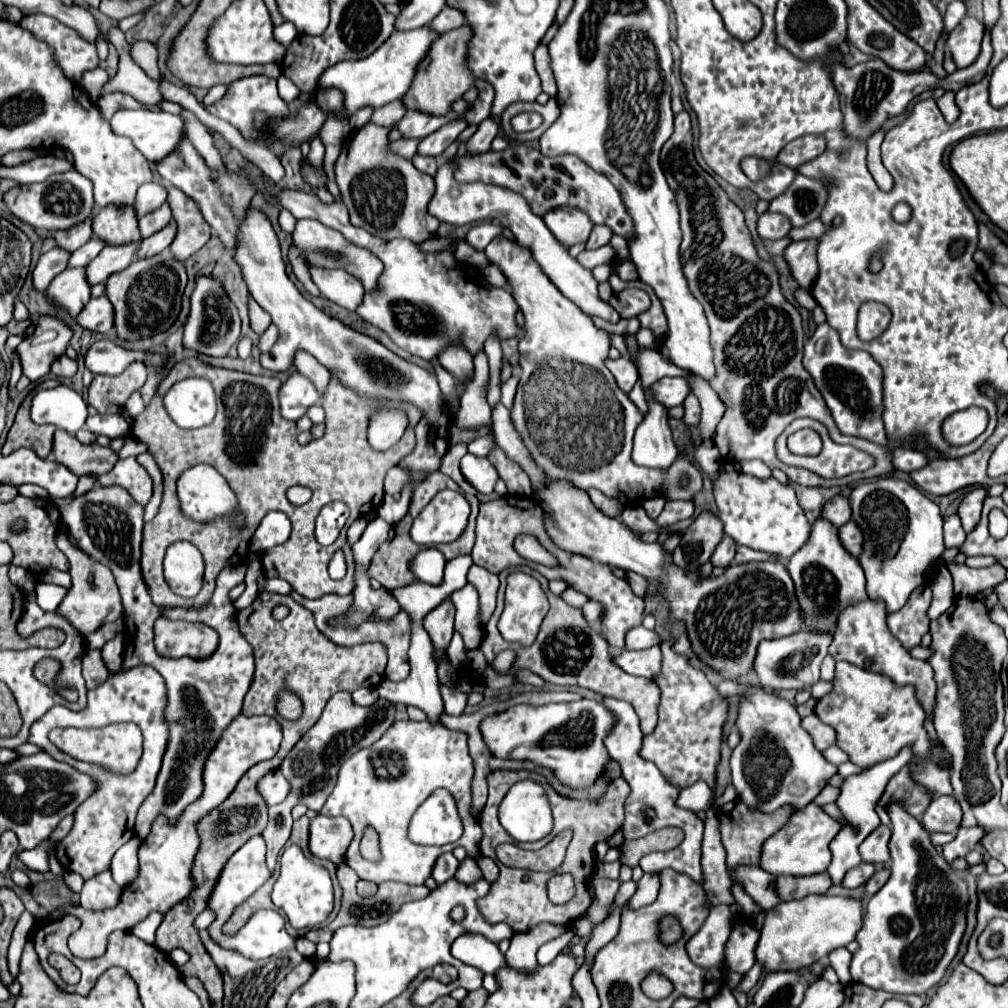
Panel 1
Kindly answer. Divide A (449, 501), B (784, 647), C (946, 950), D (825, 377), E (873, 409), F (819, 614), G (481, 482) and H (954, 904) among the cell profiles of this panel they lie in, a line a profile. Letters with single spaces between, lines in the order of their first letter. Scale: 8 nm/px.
A
B
C H
D E
F
G

